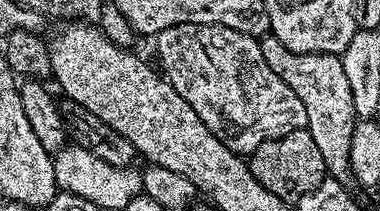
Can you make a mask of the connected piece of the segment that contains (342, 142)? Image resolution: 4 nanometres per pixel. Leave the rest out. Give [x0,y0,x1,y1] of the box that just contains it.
[260,36,359,183]

